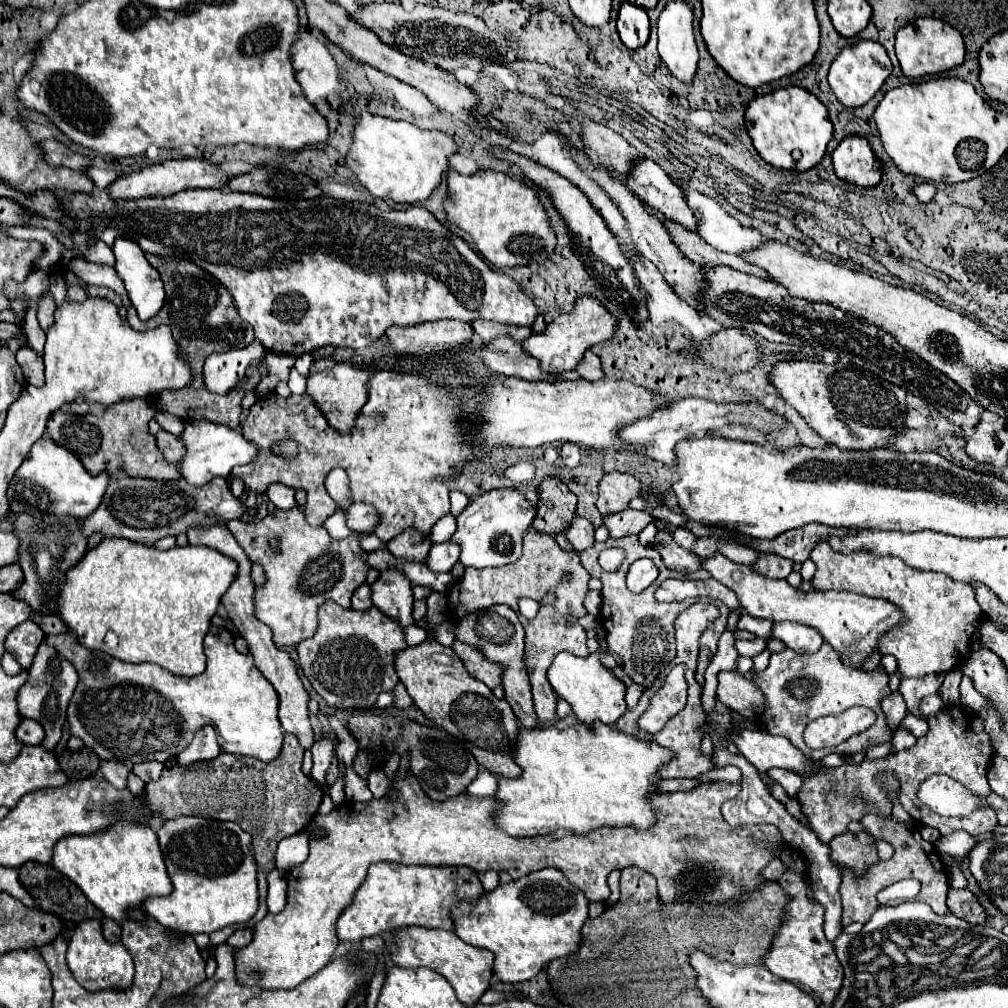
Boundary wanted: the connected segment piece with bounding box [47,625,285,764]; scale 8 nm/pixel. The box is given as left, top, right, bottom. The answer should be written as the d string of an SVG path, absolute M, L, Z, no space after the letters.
M210 626L205 636L207 670L195 678L175 676L169 670L161 670L161 666L157 664L127 664L109 656L107 652L89 650L77 642L77 636L73 632L49 636L47 642L53 644L57 652L65 656L79 674L79 686L67 708L71 736L81 738L85 746L93 748L93 752L97 752L101 760L121 760L125 764L141 764L149 760L165 762L183 752L191 744L193 734L205 724L211 724L227 744L237 744L237 754L259 758L263 762L271 762L281 754L285 732L277 718L277 692L273 684L257 670L257 666L253 664L253 656L239 654L235 650L234 635L227 629Z

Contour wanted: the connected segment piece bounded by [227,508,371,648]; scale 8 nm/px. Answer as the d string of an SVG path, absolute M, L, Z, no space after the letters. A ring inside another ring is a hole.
M297 508L273 510L259 522L247 522L247 520L237 518L237 520L231 520L227 524L227 528L231 530L231 534L235 536L239 546L245 550L249 560L253 560L255 564L261 564L265 574L267 574L267 586L255 590L255 616L271 628L273 642L279 648L297 646L301 640L311 638L315 634L317 608L325 600L333 600L343 608L351 608L353 592L361 584L365 584L367 572L371 570L371 566L365 562L367 550L361 548L361 534L359 532L351 532L351 536L347 536L343 540L333 540L323 526L321 528L309 526L305 520L305 514L297 512ZM273 540L279 540L279 552L273 552L269 548L269 542L273 542Z

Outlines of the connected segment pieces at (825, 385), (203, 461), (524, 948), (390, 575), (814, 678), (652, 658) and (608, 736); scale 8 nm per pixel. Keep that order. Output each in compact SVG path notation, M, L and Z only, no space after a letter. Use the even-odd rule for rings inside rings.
M789 360L773 366L769 382L779 398L793 406L827 444L837 444L845 450L887 448L889 438L905 428L905 390L861 368L841 362L829 366L817 360Z
M193 420L187 422L181 440L185 442L187 454L185 460L181 460L181 474L189 480L189 484L207 484L209 480L221 476L227 478L229 472L239 466L239 464L249 464L257 458L259 448L245 440L239 430L231 430L229 426L223 424L213 424L209 420Z
M557 868L531 872L485 892L475 904L465 902L453 908L457 936L471 946L491 950L495 954L493 972L503 982L531 980L551 960L577 952L581 946L581 928L587 918L589 900Z
M387 570L387 572L381 572L379 580L371 586L373 590L373 604L385 614L389 616L391 620L399 622L401 628L407 628L411 626L415 620L411 616L413 612L413 594L411 594L411 582L399 572L399 570Z
M823 644L819 652L815 652L813 656L799 654L799 662L793 658L793 652L783 652L783 680L767 680L767 684L757 684L757 686L767 700L765 710L759 716L759 726L769 734L785 736L787 740L791 740L791 744L797 750L801 750L811 760L821 760L823 756L831 752L849 756L849 754L857 754L865 750L867 746L875 746L885 740L891 740L891 732L885 724L885 714L881 712L881 700L891 694L889 674L881 670L863 672L859 668L849 668L847 664L841 664L841 658L837 656L837 652L833 652L833 648L829 648L829 644ZM851 706L871 708L877 714L875 724L835 748L811 750L805 746L803 730L811 720L821 716L837 716Z
M623 536L623 538L609 538L607 542L599 544L595 542L591 548L583 550L579 556L581 556L581 564L585 566L585 570L599 570L595 568L597 558L599 558L599 552L601 548L623 548L627 552L627 558L625 562L621 564L621 568L617 572L599 572L599 580L603 582L603 588L601 588L601 596L603 596L603 604L601 604L601 614L599 614L599 620L601 620L601 626L605 628L607 632L607 644L609 644L609 652L615 652L617 656L623 656L623 670L637 682L641 684L643 688L651 686L657 676L663 672L663 668L675 658L675 618L685 610L689 608L691 604L694 604L694 598L687 598L681 602L673 602L673 604L661 604L653 598L655 590L657 590L657 584L661 584L663 580L671 578L671 576L693 576L697 580L707 580L709 578L709 572L707 570L697 570L693 574L683 574L683 572L675 572L675 570L669 570L665 564L663 564L663 558L659 556L657 548L655 546L643 546L639 542L637 536ZM639 558L649 558L655 562L657 570L659 570L659 576L657 580L645 588L641 594L633 594L627 590L625 586L625 574L629 570L629 566L639 560Z
M573 714L555 722L555 726L519 732L519 746L515 752L517 764L523 768L519 778L499 778L497 800L503 802L503 808L497 812L495 822L509 836L543 836L553 834L563 828L573 834L589 834L591 830L611 826L631 826L637 830L649 830L657 822L657 814L649 804L649 798L657 794L657 770L673 758L669 748L663 748L651 740L641 740L629 736L615 726L597 724L593 732L581 728Z

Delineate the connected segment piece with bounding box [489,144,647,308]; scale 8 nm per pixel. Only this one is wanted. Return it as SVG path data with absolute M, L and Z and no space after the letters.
M489 146L489 156L497 158L497 160L505 160L509 166L517 164L523 172L523 176L535 184L537 188L541 188L543 192L547 192L547 196L551 198L553 206L557 208L559 216L563 218L563 222L567 224L569 230L569 238L571 238L571 248L577 254L577 258L585 264L585 270L589 274L589 278L595 282L595 286L607 296L607 300L617 306L617 308L637 308L637 304L647 304L647 294L643 292L635 270L633 270L633 262L629 260L629 256L621 250L619 240L615 238L615 234L607 228L605 220L601 218L601 214L591 206L589 198L577 188L573 186L567 178L563 178L561 174L553 172L551 168L535 162L533 158L527 158L519 152L513 152L505 146Z

